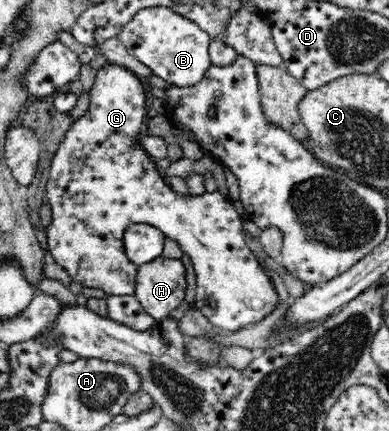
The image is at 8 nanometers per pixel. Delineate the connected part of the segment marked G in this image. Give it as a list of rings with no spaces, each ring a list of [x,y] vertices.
[[[109,63],[102,68],[97,70],[97,76],[90,93],[90,103],[87,111],[78,120],[72,122],[68,132],[64,134],[64,138],[52,158],[50,177],[47,182],[47,196],[46,201],[51,206],[52,218],[50,224],[45,229],[47,233],[47,250],[50,252],[50,256],[54,258],[56,264],[60,264],[66,272],[68,272],[71,280],[79,282],[83,287],[99,288],[104,291],[108,296],[122,296],[122,295],[135,295],[135,278],[137,277],[137,266],[128,260],[123,247],[123,234],[126,229],[133,224],[147,224],[154,226],[158,230],[164,233],[164,236],[170,237],[170,239],[176,241],[182,252],[188,254],[190,257],[196,276],[196,299],[193,307],[200,310],[204,317],[210,320],[210,323],[217,327],[220,331],[230,333],[238,332],[243,330],[246,326],[257,324],[258,322],[264,321],[278,306],[279,306],[279,295],[274,288],[274,283],[268,275],[268,271],[260,265],[258,258],[252,253],[252,250],[246,245],[246,238],[244,237],[245,232],[242,228],[242,219],[236,211],[233,201],[228,197],[222,195],[219,191],[212,193],[205,192],[201,195],[184,196],[172,191],[172,187],[164,177],[163,172],[159,170],[154,164],[154,160],[148,156],[137,144],[137,140],[145,136],[145,122],[147,121],[147,111],[150,107],[150,95],[148,84],[146,84],[143,78],[139,77],[133,71],[130,71],[127,67]]]

